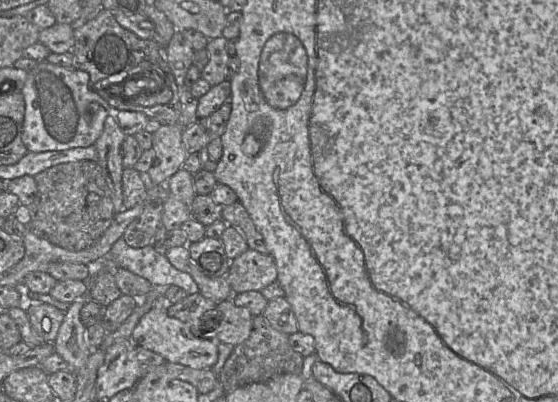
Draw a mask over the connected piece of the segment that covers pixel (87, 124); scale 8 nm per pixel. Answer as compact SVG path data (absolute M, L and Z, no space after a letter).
M40 61L27 71L21 90L25 101L22 141L29 152L60 151L95 144L111 106L94 91L88 73Z

